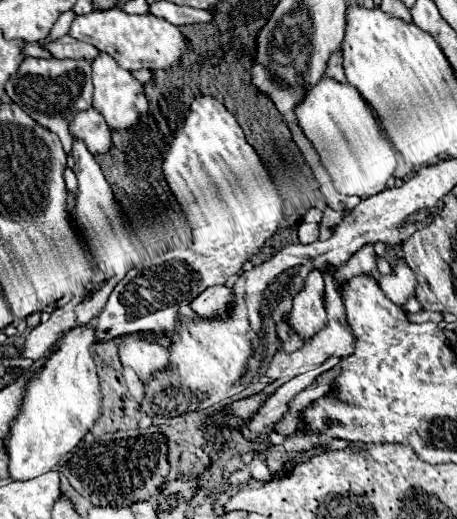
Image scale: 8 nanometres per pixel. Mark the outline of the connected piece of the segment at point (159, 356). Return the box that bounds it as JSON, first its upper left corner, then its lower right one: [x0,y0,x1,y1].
[120,335,168,381]

